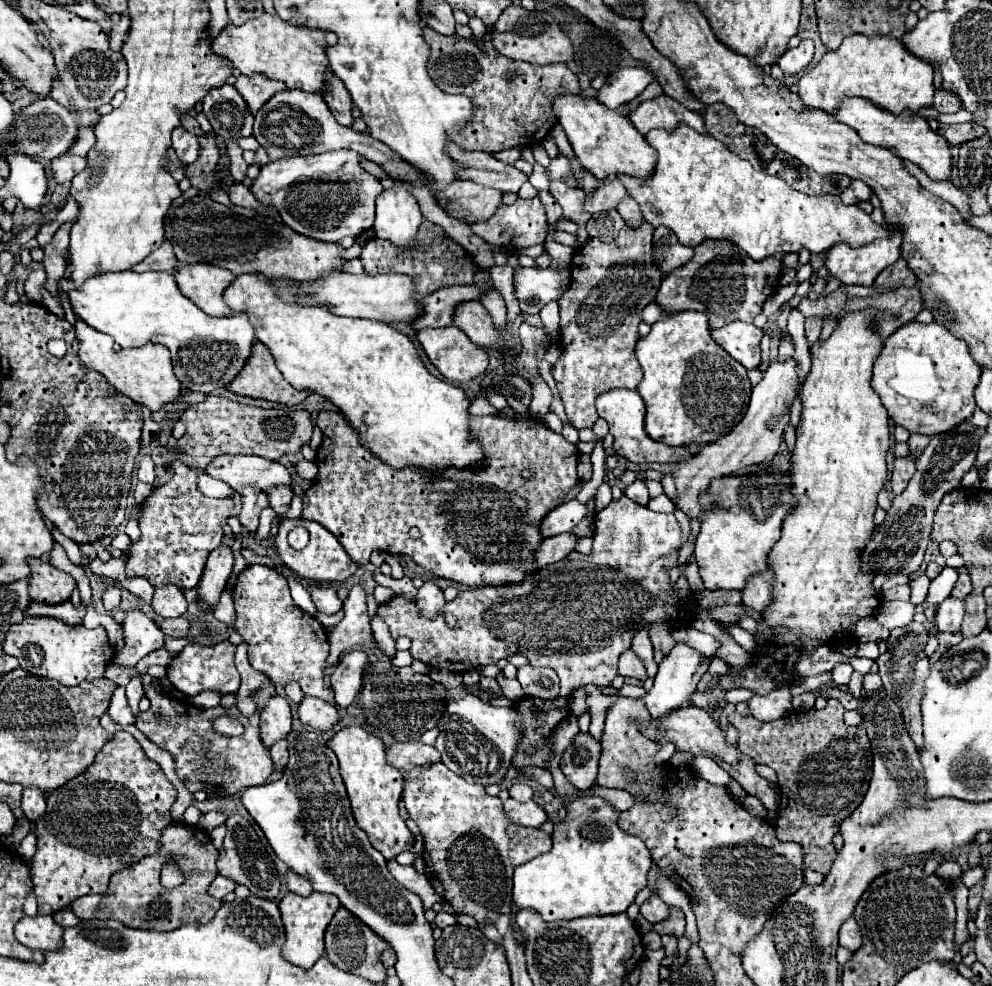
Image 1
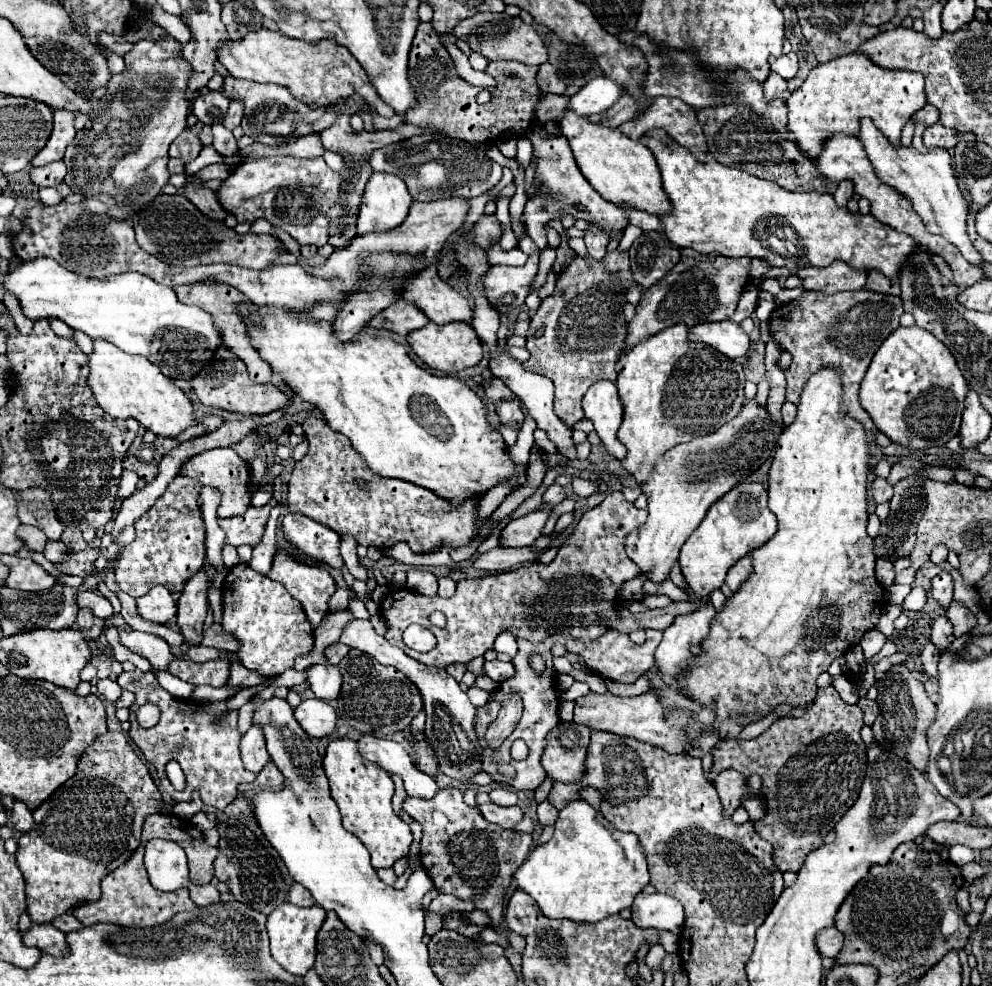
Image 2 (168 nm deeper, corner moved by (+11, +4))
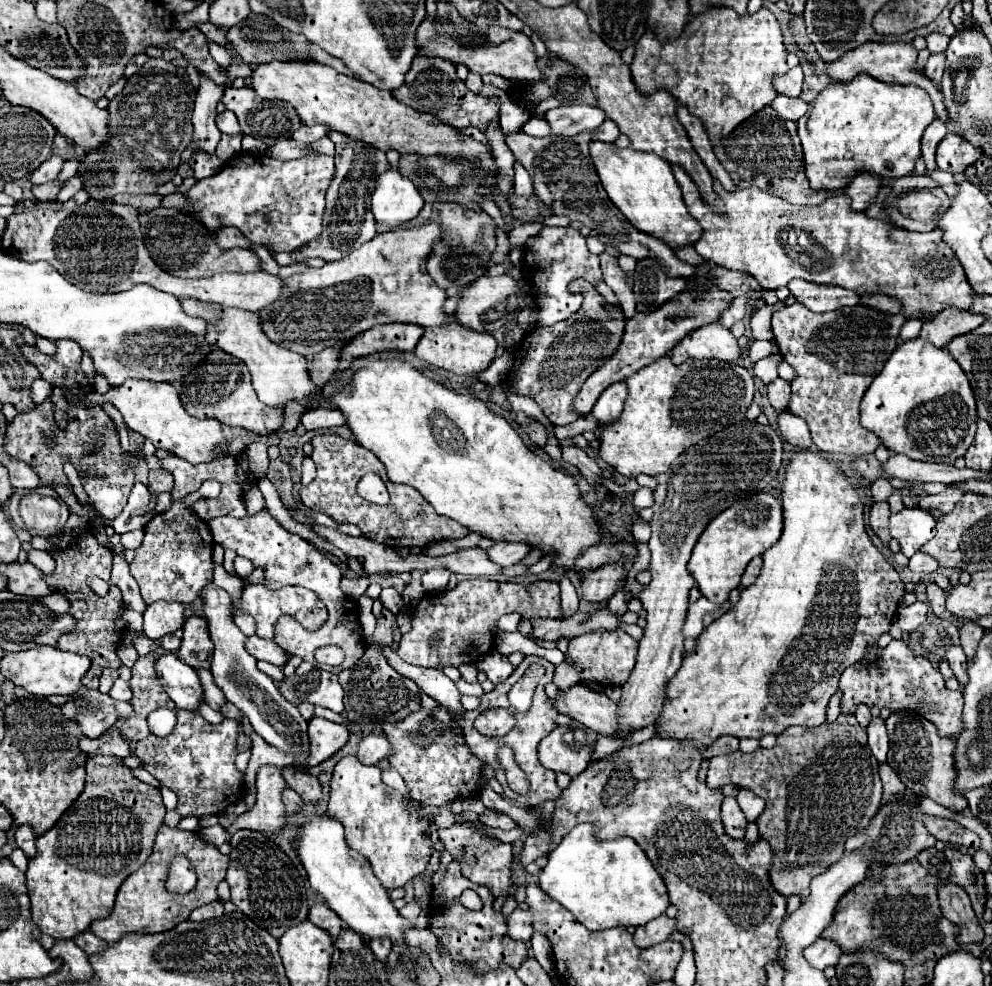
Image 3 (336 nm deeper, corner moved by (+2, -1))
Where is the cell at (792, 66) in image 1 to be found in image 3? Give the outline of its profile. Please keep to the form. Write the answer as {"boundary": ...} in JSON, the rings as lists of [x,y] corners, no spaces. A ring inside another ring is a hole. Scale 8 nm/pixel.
{"boundary":[[[796,66],[796,68],[788,70],[784,76],[774,80],[774,90],[776,90],[776,94],[784,94],[784,96],[790,96],[790,98],[796,98],[802,92],[802,80],[804,80],[802,68]]]}

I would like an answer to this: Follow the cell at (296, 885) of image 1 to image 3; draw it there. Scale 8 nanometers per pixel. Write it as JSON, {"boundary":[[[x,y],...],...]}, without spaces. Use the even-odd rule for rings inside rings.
{"boundary":[[[314,904],[310,908],[310,918],[308,920],[312,924],[316,924],[318,928],[326,930],[332,936],[332,940],[336,940],[338,934],[340,934],[340,930],[342,930],[342,920],[326,904]]]}

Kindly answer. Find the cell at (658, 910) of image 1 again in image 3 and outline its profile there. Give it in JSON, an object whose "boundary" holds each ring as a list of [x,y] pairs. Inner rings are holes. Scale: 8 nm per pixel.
{"boundary":[[[666,914],[650,920],[644,926],[638,926],[634,932],[634,944],[638,948],[650,948],[664,942],[676,930],[676,918],[668,918]]]}

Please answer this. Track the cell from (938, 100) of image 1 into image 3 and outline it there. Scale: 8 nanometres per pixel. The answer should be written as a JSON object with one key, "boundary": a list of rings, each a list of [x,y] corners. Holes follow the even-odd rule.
{"boundary":[[[938,118],[926,128],[926,132],[922,136],[922,158],[924,158],[924,164],[926,164],[926,172],[928,174],[936,170],[934,154],[936,154],[936,146],[942,142],[944,136],[946,136],[946,126]]]}

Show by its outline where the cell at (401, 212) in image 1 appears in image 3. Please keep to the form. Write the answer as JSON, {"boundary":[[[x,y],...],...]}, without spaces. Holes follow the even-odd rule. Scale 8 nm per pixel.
{"boundary":[[[388,168],[378,176],[372,192],[372,212],[380,226],[402,226],[418,216],[424,200],[418,188],[398,170]]]}

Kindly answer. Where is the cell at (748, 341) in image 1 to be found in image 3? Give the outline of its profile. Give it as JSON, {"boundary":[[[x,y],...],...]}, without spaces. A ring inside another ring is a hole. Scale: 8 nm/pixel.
{"boundary":[[[708,324],[698,330],[692,330],[684,336],[674,348],[668,350],[668,358],[674,364],[682,364],[688,358],[716,358],[716,360],[738,360],[742,350],[738,348],[736,338],[730,334],[728,328],[720,324]]]}

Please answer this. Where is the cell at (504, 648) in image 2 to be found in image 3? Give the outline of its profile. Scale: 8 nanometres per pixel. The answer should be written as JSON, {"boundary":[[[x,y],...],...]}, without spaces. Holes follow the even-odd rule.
{"boundary":[[[508,614],[508,616],[498,618],[496,626],[498,626],[500,630],[506,630],[506,632],[516,632],[518,622],[520,622],[520,616],[518,616],[518,614]]]}

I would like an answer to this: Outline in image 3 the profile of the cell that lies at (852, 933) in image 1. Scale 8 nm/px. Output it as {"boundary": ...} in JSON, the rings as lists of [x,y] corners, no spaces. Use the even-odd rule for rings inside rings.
{"boundary":[[[818,938],[818,942],[810,944],[802,954],[810,962],[810,966],[814,966],[818,970],[824,970],[826,966],[836,966],[842,950],[834,942]]]}

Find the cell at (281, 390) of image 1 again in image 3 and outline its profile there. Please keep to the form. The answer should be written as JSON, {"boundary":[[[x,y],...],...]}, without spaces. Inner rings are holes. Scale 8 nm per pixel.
{"boundary":[[[212,348],[206,360],[200,366],[196,366],[188,376],[184,376],[180,384],[182,406],[194,418],[216,418],[224,426],[242,428],[258,436],[278,434],[284,424],[282,410],[270,408],[258,400],[246,364],[232,358],[220,348]]]}

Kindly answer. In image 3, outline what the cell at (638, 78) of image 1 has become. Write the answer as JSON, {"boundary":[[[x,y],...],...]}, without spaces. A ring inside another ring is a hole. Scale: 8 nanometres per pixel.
{"boundary":[[[568,104],[552,108],[544,114],[544,120],[550,124],[552,134],[560,136],[576,136],[584,130],[594,130],[604,122],[602,110],[598,106],[586,104]]]}

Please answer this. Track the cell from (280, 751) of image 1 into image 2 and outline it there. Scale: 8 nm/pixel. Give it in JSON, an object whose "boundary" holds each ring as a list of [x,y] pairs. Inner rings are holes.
{"boundary":[[[269,761],[261,769],[261,773],[255,779],[255,785],[259,789],[279,789],[283,785],[283,775],[281,775],[281,771],[277,769],[277,765],[273,761]]]}

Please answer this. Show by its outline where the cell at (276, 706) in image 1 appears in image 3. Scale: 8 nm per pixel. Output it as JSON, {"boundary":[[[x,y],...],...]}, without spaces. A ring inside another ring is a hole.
{"boundary":[[[262,766],[258,770],[256,778],[256,806],[250,812],[244,812],[238,816],[238,820],[226,830],[230,836],[236,830],[248,828],[268,834],[280,834],[286,820],[284,820],[284,804],[282,804],[282,792],[284,792],[284,778],[280,774],[280,768],[276,766]]]}

